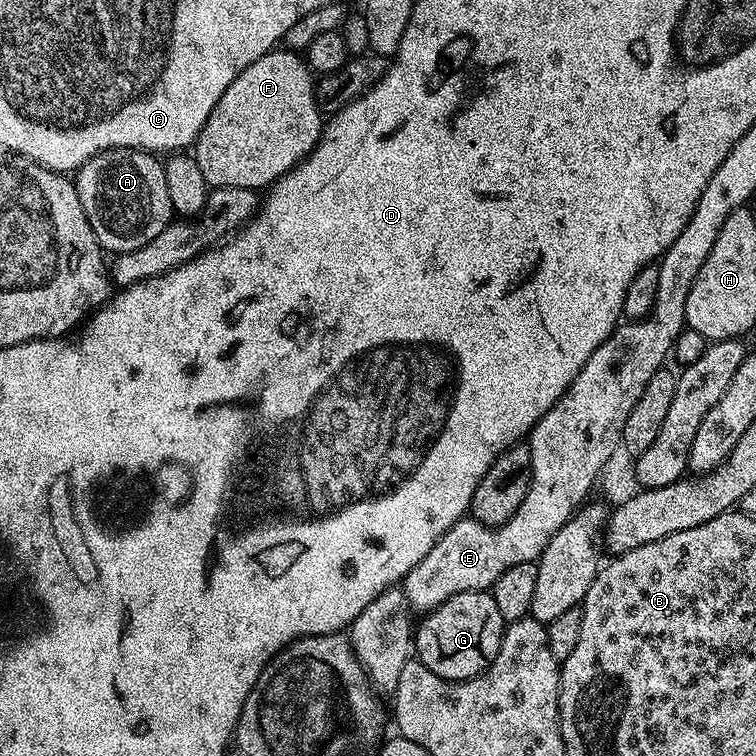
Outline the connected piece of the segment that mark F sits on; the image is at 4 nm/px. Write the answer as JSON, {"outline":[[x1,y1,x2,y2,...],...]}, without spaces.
{"outline":[[273,50,258,58,258,62,246,66,246,70,226,86,226,94,218,98,218,106,210,110,210,118,206,118,206,126,202,126,194,145,194,155,209,189,238,186,264,190,315,150,325,123,316,100,314,73,308,67,307,59,291,50]]}

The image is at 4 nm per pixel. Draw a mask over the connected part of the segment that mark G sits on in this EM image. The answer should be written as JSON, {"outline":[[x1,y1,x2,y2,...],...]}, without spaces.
{"outline":[[491,591,455,592,423,617,414,628,414,656,434,674,447,680,479,676,494,662,502,646,506,621]]}

